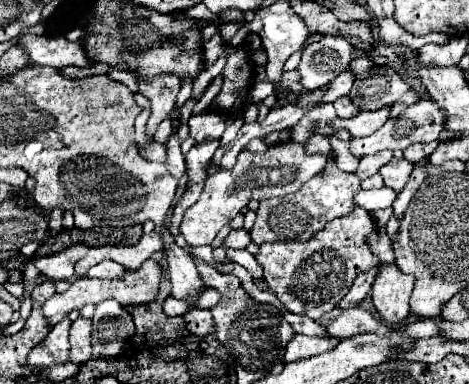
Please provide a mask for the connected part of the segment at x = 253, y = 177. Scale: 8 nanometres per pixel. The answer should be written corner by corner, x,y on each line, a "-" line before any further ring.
286,141
268,147
266,153
250,153
244,149
238,155
232,171
218,171
206,179
200,199
192,207
188,207
182,217
180,233
184,235
188,245
210,245
218,231
226,223
230,223
242,211
242,207
248,205
250,199
260,201
294,193
304,181
320,173
324,165
326,165
324,155
306,155
302,151
302,145
296,141

